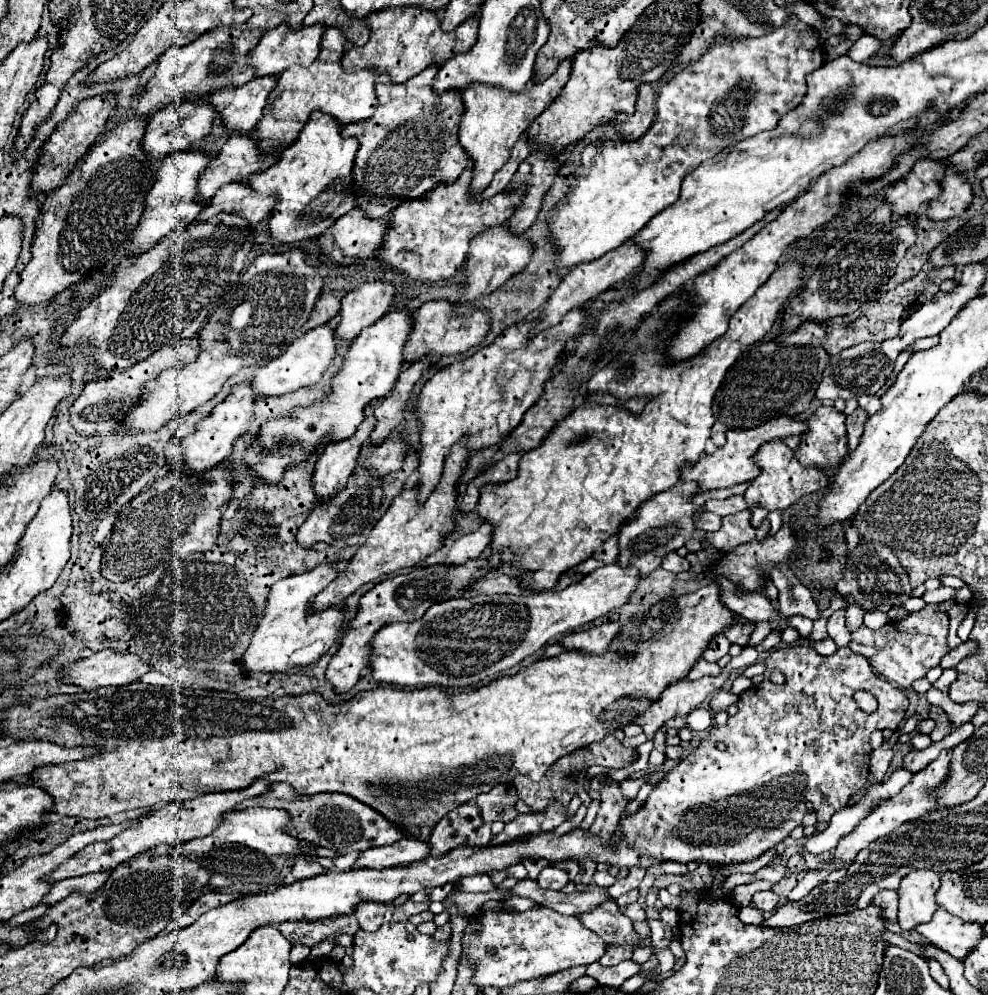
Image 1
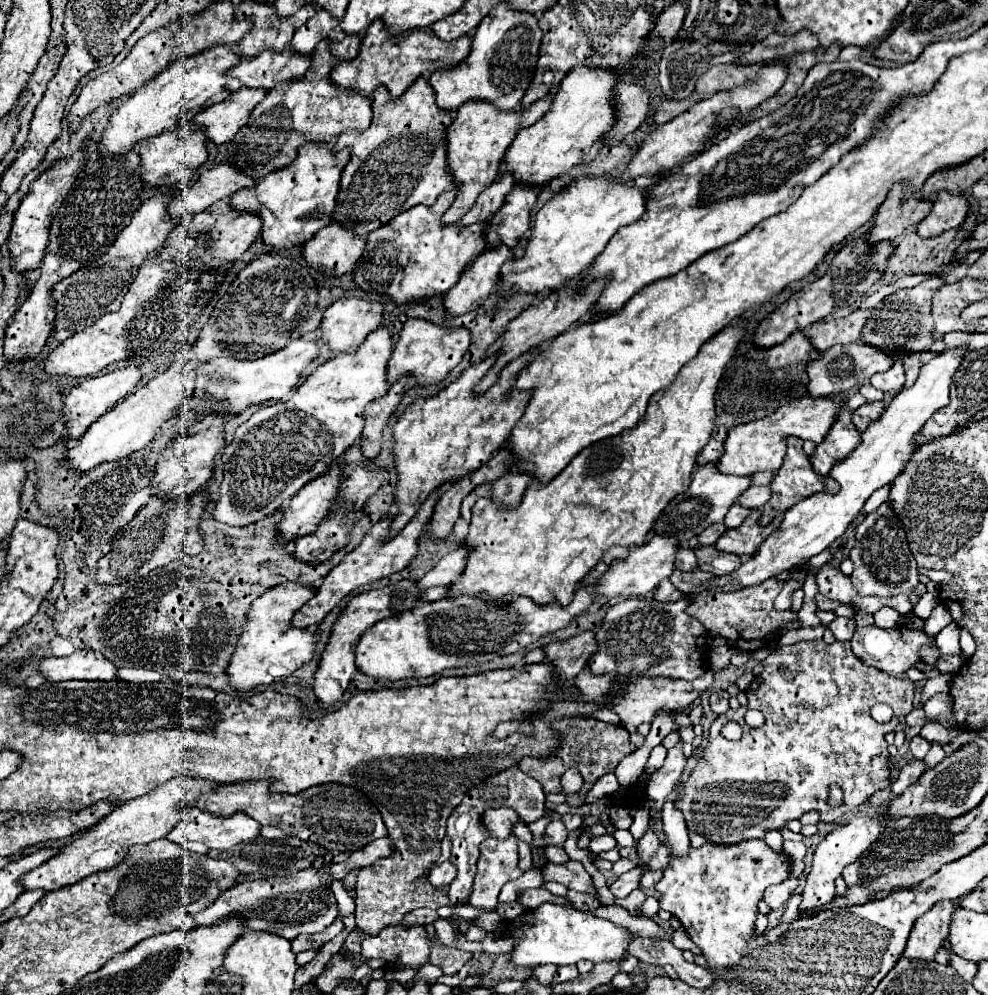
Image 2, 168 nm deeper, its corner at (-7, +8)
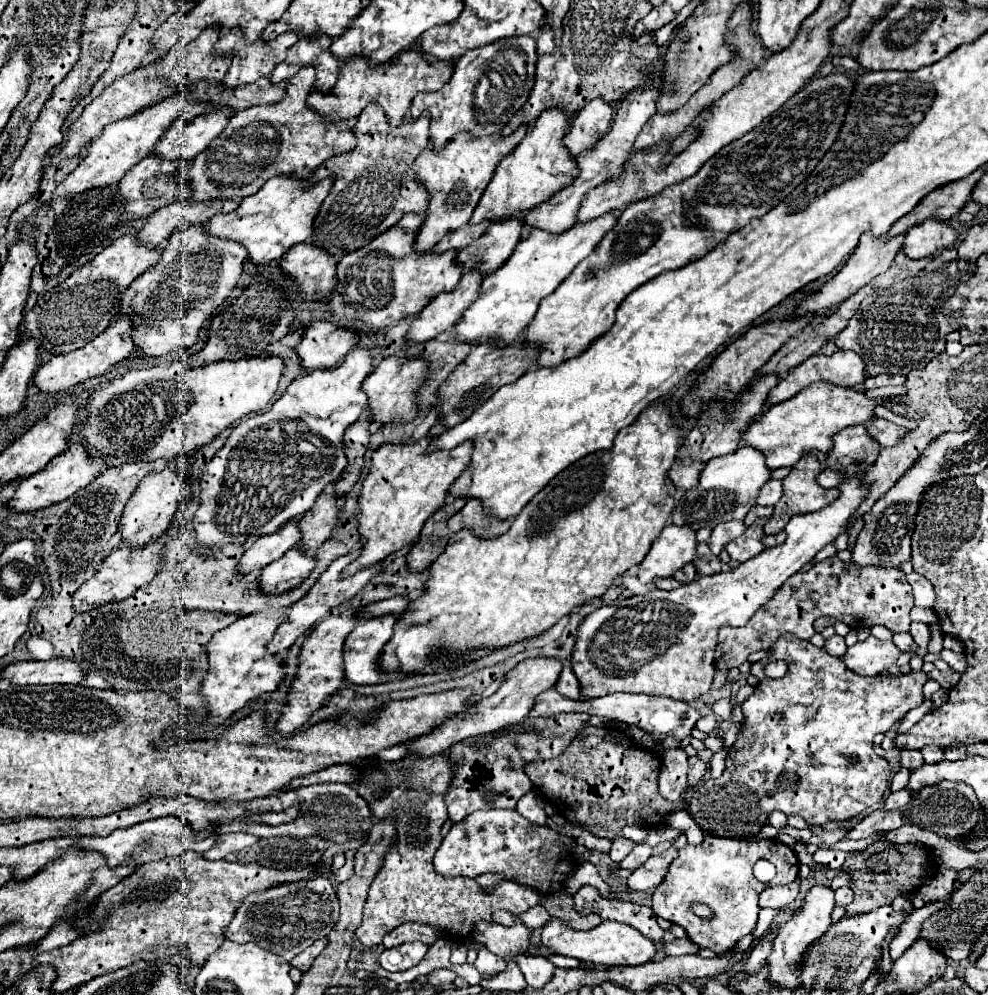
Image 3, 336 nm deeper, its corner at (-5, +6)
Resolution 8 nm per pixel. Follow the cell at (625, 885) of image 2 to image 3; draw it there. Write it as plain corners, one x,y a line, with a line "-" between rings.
669,848
663,854
651,856
641,868
637,868
629,878
627,878
627,888
629,890
651,890
661,884
661,880
667,874
667,868
671,860
677,856
675,848

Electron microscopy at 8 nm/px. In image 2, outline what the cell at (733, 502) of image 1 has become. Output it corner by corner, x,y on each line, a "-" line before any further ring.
751,486
739,498
739,504
745,508
763,508
763,504
771,498
771,486

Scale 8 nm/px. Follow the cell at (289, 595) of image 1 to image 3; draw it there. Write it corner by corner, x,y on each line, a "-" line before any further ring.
249,614
249,616
241,616
237,618
233,624
229,624
227,628
219,630
213,640
209,642
209,672
203,680
203,686
201,686
201,694
205,696
207,700
207,708
209,708
209,724
223,724
225,720
231,718
233,712
245,708
253,698
265,694
265,692
273,692
279,688
279,684
283,682
285,678
285,672
287,672
287,664
279,662
275,654
269,654
267,652
267,644
273,640
273,628
277,626
277,620
261,620
259,614

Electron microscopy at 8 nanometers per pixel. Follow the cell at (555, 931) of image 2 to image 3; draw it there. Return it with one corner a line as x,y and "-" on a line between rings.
549,918
549,922
545,922
541,932
541,946
545,946
549,954
573,956
585,964
603,966
603,968
645,964
645,962
651,962
657,952
655,944
631,926
625,926
619,922
601,922
591,930
575,930
571,928
571,924
561,922
559,918

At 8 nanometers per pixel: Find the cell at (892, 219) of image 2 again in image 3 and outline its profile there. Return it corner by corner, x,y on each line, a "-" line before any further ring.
865,232
865,234
861,236
861,240
859,240
859,246
855,248
855,252
853,252
851,258
847,260
847,264
839,270
839,274
835,274
831,280
827,280
819,292
807,296
805,302
799,306
797,314
805,314
807,310
813,312
813,314
827,314
831,308
837,308
843,300
847,300
847,298
849,298
851,294
855,294
861,286
869,284
875,276
883,274
883,272
891,266
895,254
897,254
899,248
903,246
903,240
905,240
905,234
885,238
885,236
873,236
873,232

